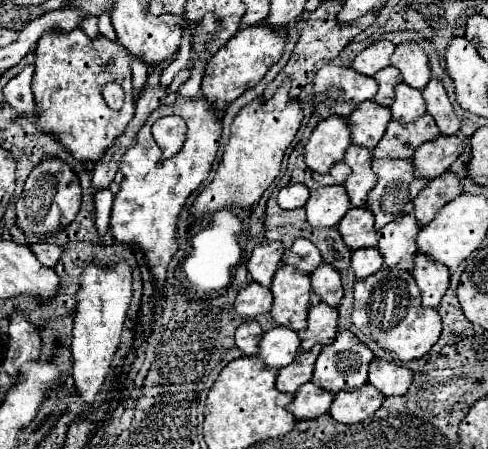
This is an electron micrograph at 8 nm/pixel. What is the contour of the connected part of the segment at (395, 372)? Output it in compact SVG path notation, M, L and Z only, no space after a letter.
M375 358L369 366L369 382L381 390L385 396L401 396L409 390L413 380L413 372L405 366L397 366L393 362Z

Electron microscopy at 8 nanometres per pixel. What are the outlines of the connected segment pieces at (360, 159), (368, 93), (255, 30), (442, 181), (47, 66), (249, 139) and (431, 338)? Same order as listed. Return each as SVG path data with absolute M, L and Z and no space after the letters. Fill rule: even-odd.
M351 144L345 150L345 162L351 166L351 174L345 180L347 194L351 198L353 206L365 206L367 204L367 194L377 182L375 172L371 170L373 154L367 148L361 148L357 144Z
M325 64L315 76L313 90L313 106L321 118L347 118L361 102L373 100L379 84L373 78L355 72L353 68Z
M265 24L239 30L215 56L209 58L201 84L203 98L209 100L209 104L217 108L219 114L225 112L229 102L237 100L245 90L259 84L267 70L281 58L285 38L285 32L273 32L273 28L265 28Z
M445 172L439 178L429 180L427 188L419 192L415 200L415 218L419 226L425 226L433 220L439 208L457 198L463 192L463 184L453 172Z
M81 28L69 32L69 36L57 36L57 32L41 36L35 48L35 74L31 84L37 108L37 130L53 134L77 162L99 162L115 138L125 132L135 112L129 60L129 54L119 42L103 36L89 40ZM109 64L111 68L105 70ZM107 82L117 82L125 92L125 104L119 112L113 112L101 96L101 86Z
M285 80L269 100L255 98L251 104L243 106L237 112L231 126L231 138L225 146L215 178L195 198L191 206L191 216L201 218L227 206L253 208L259 202L261 194L267 190L267 186L271 186L271 182L279 176L283 154L293 142L303 120L301 104L297 98L289 98L289 88L291 80Z
M381 268L369 278L355 282L353 324L401 362L425 356L441 334L437 310L421 306L421 294L413 274L397 268Z

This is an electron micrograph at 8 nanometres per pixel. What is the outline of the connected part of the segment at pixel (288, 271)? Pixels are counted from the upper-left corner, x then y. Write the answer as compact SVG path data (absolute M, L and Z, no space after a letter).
M281 266L275 272L273 284L273 308L271 316L277 324L293 328L297 332L307 328L307 310L309 310L309 274L293 268L293 266Z

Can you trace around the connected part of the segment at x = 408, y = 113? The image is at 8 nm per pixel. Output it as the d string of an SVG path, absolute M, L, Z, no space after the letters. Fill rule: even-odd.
M405 82L397 84L395 102L391 106L393 120L397 120L397 122L413 122L419 116L423 116L425 112L427 112L427 108L425 108L425 100L423 100L421 92L407 86Z

